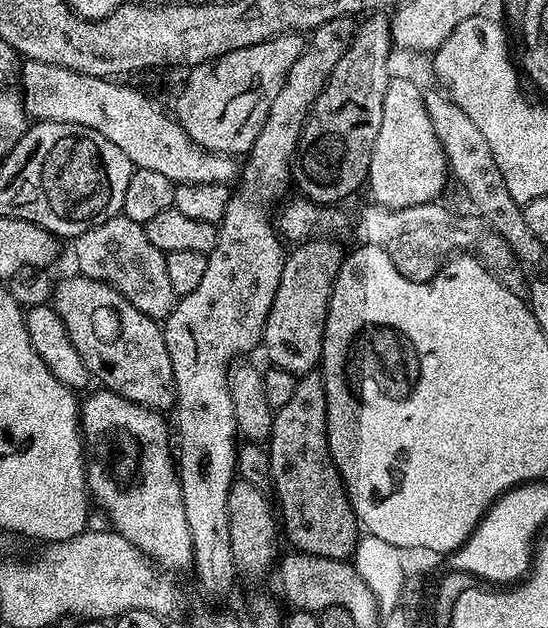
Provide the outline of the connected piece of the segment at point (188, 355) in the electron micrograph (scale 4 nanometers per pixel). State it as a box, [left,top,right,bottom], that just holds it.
[162,16,357,600]

